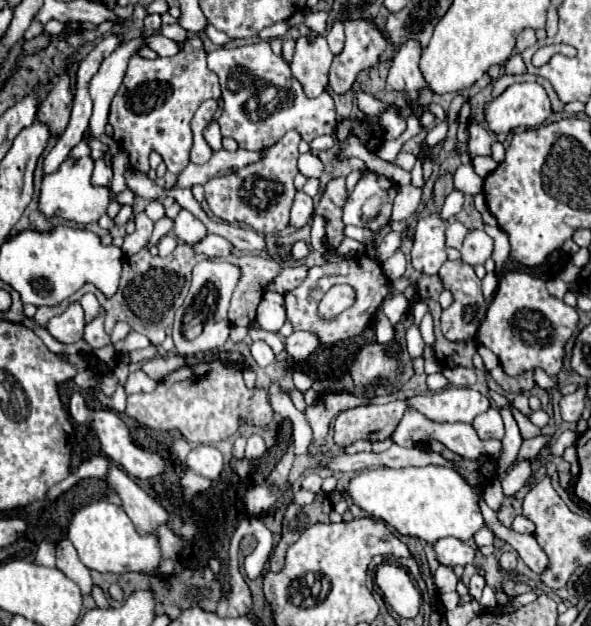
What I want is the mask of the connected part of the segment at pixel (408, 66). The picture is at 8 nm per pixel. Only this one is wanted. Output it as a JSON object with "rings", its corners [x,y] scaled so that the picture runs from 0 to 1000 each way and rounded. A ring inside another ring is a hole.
{"rings":[[[701,61],[684,67],[677,80],[670,83],[660,115],[657,115],[657,134],[670,147],[684,147],[690,153],[704,153],[707,144],[721,137],[711,112],[707,112],[707,96],[711,96],[714,73]]]}

